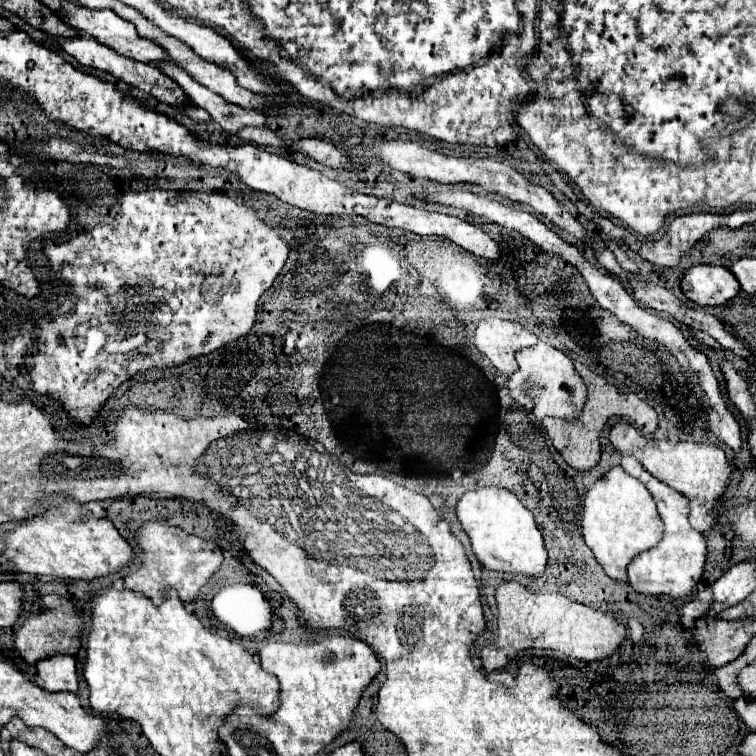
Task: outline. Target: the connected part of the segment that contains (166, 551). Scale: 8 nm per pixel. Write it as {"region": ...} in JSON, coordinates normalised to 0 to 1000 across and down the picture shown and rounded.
{"region":[[[194,692],[181,702],[179,716],[189,726],[189,742],[173,761],[165,763],[165,776],[200,792],[202,800],[213,800],[221,792],[221,779],[231,779],[239,795],[258,795],[266,787],[266,779],[295,745],[295,726],[284,716],[247,708],[234,697]]]}

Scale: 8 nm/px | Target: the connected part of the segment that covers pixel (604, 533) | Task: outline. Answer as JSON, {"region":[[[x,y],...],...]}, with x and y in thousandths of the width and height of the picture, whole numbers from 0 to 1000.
{"region":[[[811,618],[779,647],[774,657],[771,710],[800,758],[813,769],[829,769],[829,747],[835,739],[864,726],[874,716],[877,689],[851,639],[821,623],[821,618]]]}

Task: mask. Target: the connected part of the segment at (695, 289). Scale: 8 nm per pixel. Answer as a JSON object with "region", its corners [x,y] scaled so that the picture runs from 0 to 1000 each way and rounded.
{"region":[[[914,353],[901,372],[903,388],[922,403],[956,403],[967,398],[978,385],[972,364],[959,353]]]}

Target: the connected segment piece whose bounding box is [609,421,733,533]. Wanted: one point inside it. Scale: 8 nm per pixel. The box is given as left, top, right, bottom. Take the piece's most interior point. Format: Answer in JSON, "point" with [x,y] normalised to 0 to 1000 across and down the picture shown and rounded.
{"point":[927,624]}

